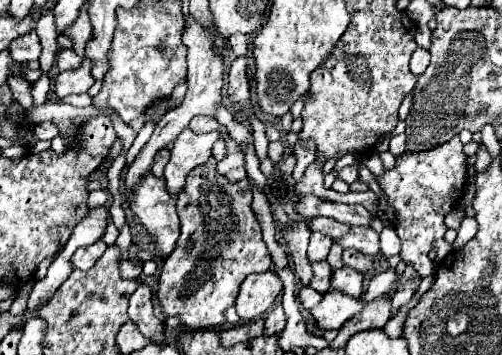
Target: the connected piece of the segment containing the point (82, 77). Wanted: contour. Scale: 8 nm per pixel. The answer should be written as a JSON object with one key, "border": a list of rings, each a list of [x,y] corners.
{"border":[[[84,58],[82,68],[70,70],[70,72],[60,72],[56,76],[56,82],[54,82],[54,94],[58,98],[66,98],[70,94],[86,92],[94,84],[90,68],[92,68],[92,62],[88,58]]]}

